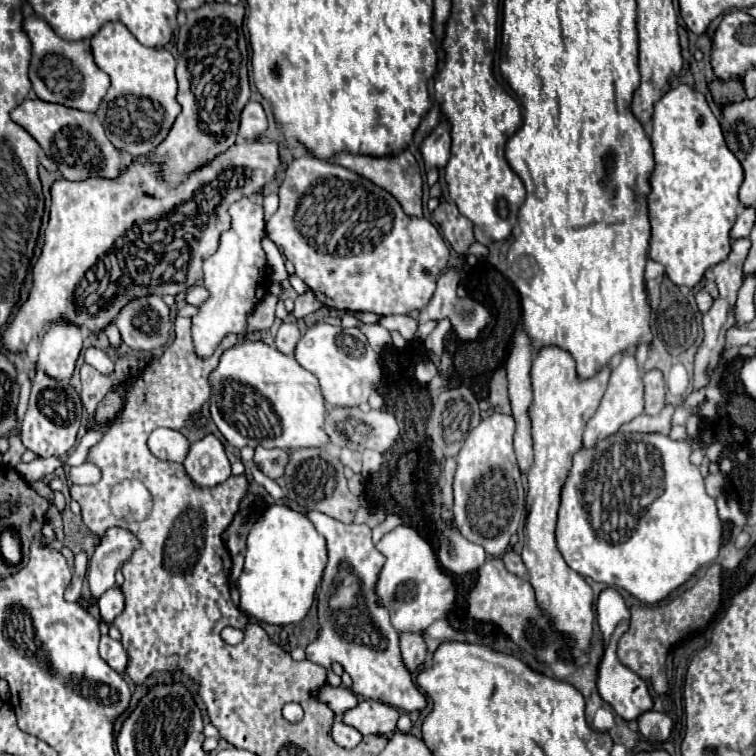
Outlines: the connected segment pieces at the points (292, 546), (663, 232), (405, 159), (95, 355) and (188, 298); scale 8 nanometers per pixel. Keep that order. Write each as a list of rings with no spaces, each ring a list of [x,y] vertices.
[[[269,505],[247,535],[245,565],[239,577],[241,611],[269,625],[299,623],[313,605],[325,565],[325,541],[307,517],[285,505]]]
[[[681,83],[669,89],[655,105],[651,117],[651,145],[655,167],[649,175],[651,191],[647,195],[647,209],[651,221],[651,241],[649,241],[649,257],[667,269],[667,277],[679,287],[693,288],[703,273],[721,263],[731,251],[731,225],[737,219],[739,199],[737,191],[743,181],[743,167],[737,157],[729,151],[725,143],[723,129],[707,105],[703,93],[691,89]]]
[[[403,151],[399,155],[393,157],[383,157],[383,159],[375,159],[375,157],[355,157],[349,153],[339,153],[339,157],[333,157],[331,163],[343,165],[355,173],[359,173],[361,177],[367,177],[369,181],[373,181],[375,185],[379,185],[381,189],[389,191],[403,207],[403,211],[411,217],[423,217],[421,211],[421,187],[423,187],[423,177],[421,177],[421,169],[417,159],[413,157],[411,151]]]
[[[89,347],[85,351],[85,363],[93,365],[95,369],[99,369],[103,373],[111,373],[111,369],[113,369],[113,359],[105,351],[101,351],[97,347]]]
[[[201,283],[189,287],[185,293],[185,303],[189,303],[189,305],[199,305],[199,301],[205,301],[205,299],[207,299],[207,291],[203,289]]]

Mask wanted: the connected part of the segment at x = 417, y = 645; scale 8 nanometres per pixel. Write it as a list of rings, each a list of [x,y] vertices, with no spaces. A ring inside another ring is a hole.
[[[403,633],[401,635],[401,657],[409,673],[417,673],[427,655],[427,647],[421,633]]]

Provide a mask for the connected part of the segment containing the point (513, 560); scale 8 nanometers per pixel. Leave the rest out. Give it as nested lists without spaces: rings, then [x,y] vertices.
[[[509,549],[509,551],[503,555],[503,563],[505,563],[505,567],[507,567],[509,573],[513,573],[513,575],[517,575],[517,577],[527,577],[527,567],[523,565],[521,557],[519,557],[513,549]]]

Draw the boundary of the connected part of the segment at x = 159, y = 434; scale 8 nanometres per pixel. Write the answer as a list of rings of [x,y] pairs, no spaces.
[[[155,429],[149,437],[149,449],[163,461],[183,463],[189,453],[189,439],[175,429]]]

